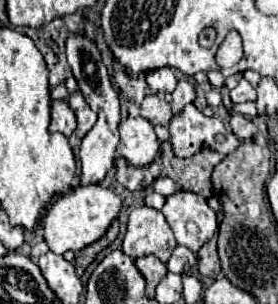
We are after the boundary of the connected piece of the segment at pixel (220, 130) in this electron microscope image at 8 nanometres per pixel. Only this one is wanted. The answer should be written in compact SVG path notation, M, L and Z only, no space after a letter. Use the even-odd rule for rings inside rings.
M186 105L184 111L170 121L168 129L176 157L192 157L204 145L230 153L242 143L218 117L204 117L194 105ZM216 135L222 135L222 141L216 141Z

